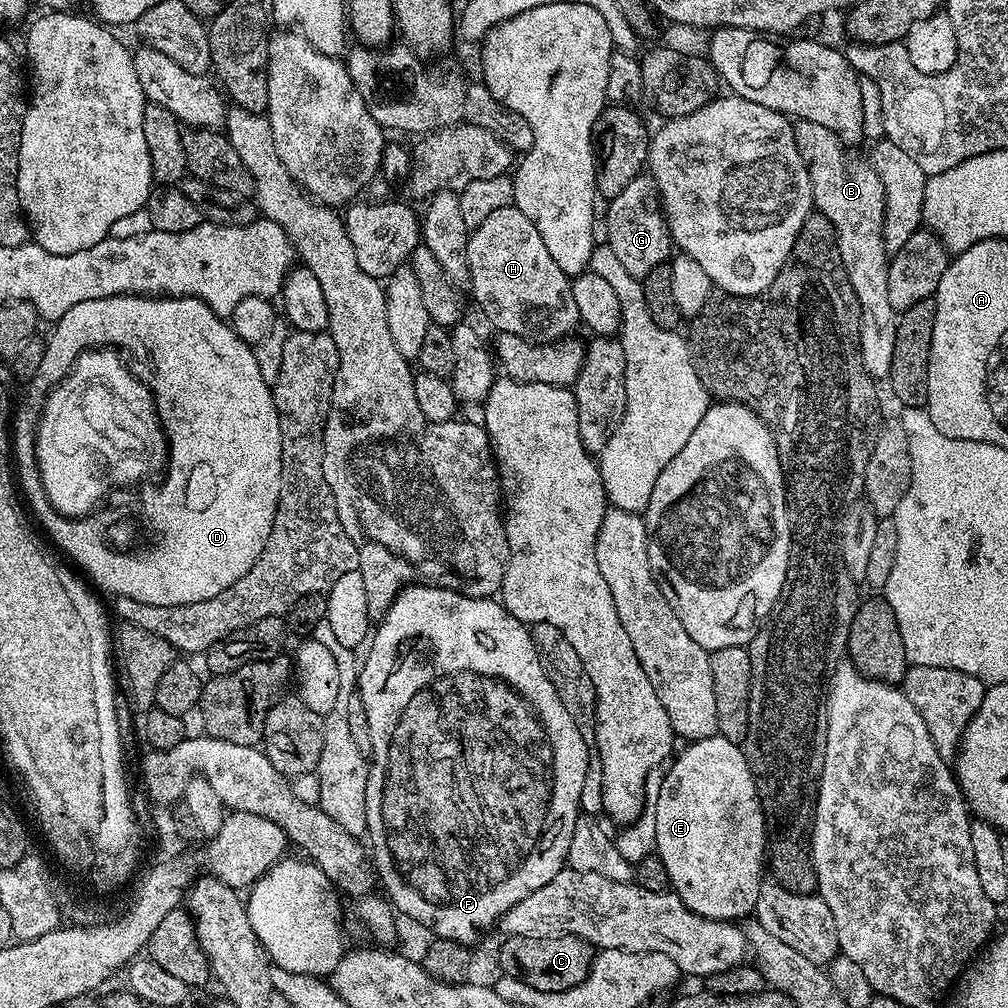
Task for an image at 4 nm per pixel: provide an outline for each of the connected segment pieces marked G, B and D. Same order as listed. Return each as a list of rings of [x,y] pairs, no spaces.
[[[641,174],[622,190],[614,199],[607,201],[608,236],[606,243],[614,255],[622,262],[622,266],[634,278],[643,281],[654,266],[665,263],[673,255],[674,245],[668,229],[668,220],[664,217],[660,203],[660,192],[656,189],[656,181],[651,175]]]
[[[796,120],[794,138],[798,142],[798,154],[806,162],[806,170],[810,174],[812,187],[812,203],[815,211],[821,212],[836,231],[836,245],[842,254],[842,262],[846,274],[850,278],[850,286],[854,286],[854,294],[860,307],[860,353],[862,366],[872,375],[872,379],[880,382],[890,374],[890,366],[894,358],[894,338],[896,337],[896,322],[898,313],[890,306],[887,289],[887,270],[890,255],[883,245],[883,218],[886,198],[883,196],[882,182],[872,168],[871,163],[855,160],[849,149],[826,126],[818,126],[818,122]]]
[[[107,296],[84,302],[84,308],[116,308],[116,320],[120,320],[120,328],[116,328],[116,332],[120,332],[120,350],[125,353],[129,352],[148,371],[146,383],[151,391],[152,403],[156,405],[156,414],[160,418],[168,442],[168,463],[162,476],[164,481],[161,482],[160,488],[152,488],[145,494],[144,508],[101,507],[87,516],[73,518],[62,515],[48,500],[46,490],[42,486],[38,464],[32,464],[32,460],[15,460],[14,468],[18,473],[19,491],[38,524],[38,519],[40,519],[39,527],[46,533],[47,539],[57,549],[60,547],[59,551],[89,581],[92,579],[98,587],[112,592],[113,597],[134,598],[134,602],[142,602],[150,606],[186,606],[190,602],[206,602],[206,598],[214,598],[218,594],[222,594],[222,590],[234,586],[234,582],[238,582],[238,578],[245,576],[250,570],[250,566],[254,566],[254,562],[260,557],[270,538],[270,530],[274,526],[274,514],[278,506],[280,483],[282,482],[282,430],[278,422],[278,410],[274,406],[271,387],[262,378],[262,373],[258,370],[258,362],[254,362],[252,345],[246,343],[242,338],[238,338],[231,323],[225,317],[214,314],[214,310],[210,310],[210,306],[206,306],[206,302],[202,302],[198,298],[193,296]]]

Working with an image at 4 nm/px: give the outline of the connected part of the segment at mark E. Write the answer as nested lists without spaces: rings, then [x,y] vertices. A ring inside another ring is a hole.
[[[717,734],[691,741],[679,752],[667,765],[662,790],[658,790],[655,855],[660,856],[660,864],[672,883],[671,891],[694,914],[725,922],[739,921],[739,916],[751,917],[760,886],[766,880],[766,817],[743,747]]]

